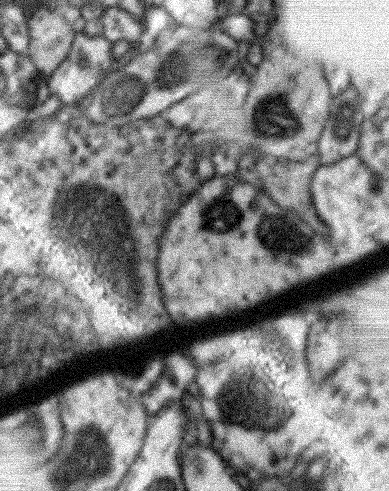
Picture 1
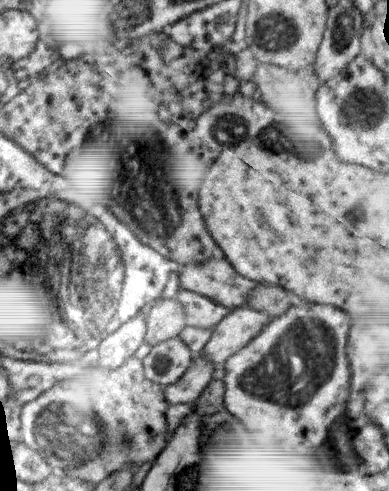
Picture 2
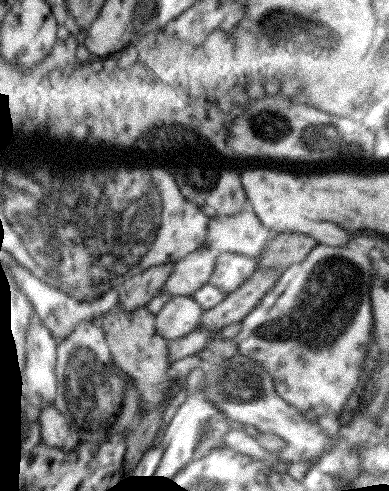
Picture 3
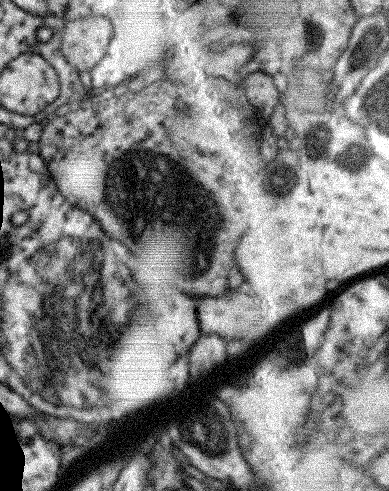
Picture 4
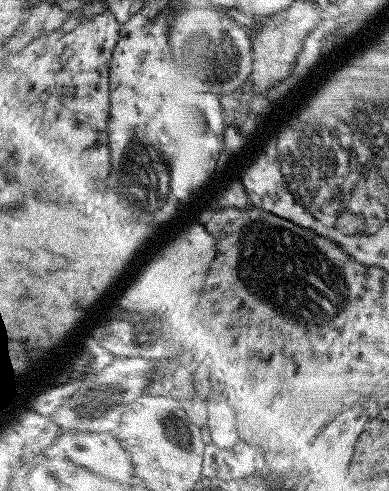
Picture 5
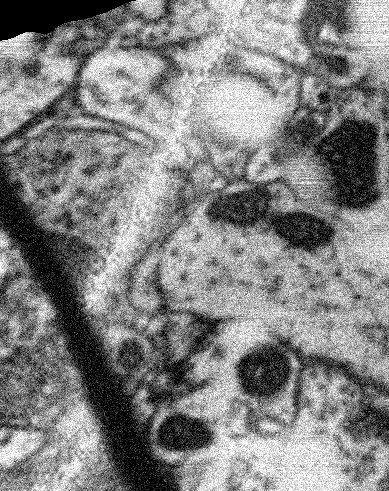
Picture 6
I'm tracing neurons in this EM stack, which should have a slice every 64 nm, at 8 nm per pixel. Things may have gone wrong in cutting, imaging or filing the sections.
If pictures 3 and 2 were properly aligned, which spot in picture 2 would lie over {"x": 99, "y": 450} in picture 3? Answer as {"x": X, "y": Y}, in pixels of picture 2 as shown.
{"x": 71, "y": 482}

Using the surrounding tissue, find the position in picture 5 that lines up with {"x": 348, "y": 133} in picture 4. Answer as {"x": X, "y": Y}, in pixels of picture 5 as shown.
{"x": 108, "y": 339}

